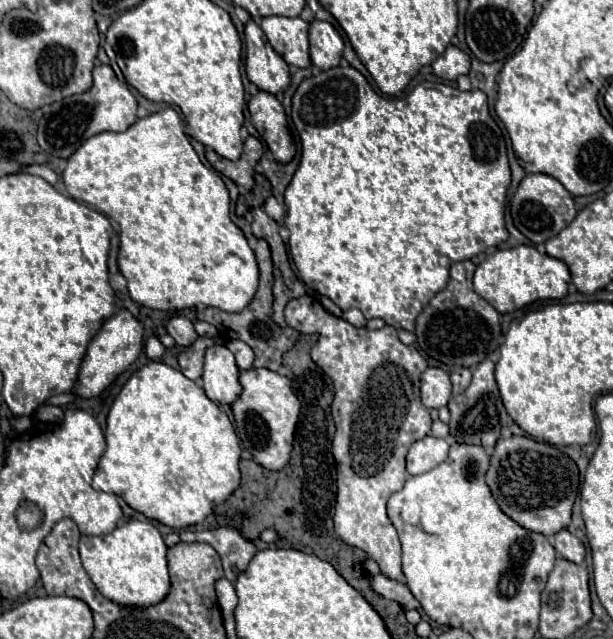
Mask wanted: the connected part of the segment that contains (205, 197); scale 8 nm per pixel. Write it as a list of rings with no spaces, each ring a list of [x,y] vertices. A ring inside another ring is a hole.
[[[172,107],[138,119],[124,133],[104,131],[84,141],[68,159],[64,185],[72,197],[108,213],[120,225],[118,269],[128,281],[132,301],[158,311],[178,311],[202,303],[226,313],[240,313],[250,305],[258,289],[254,251],[242,229],[230,219],[230,195],[224,181],[198,159]]]

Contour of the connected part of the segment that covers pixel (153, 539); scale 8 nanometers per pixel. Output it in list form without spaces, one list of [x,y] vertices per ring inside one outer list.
[[[133,519],[108,535],[80,537],[82,565],[96,589],[110,601],[130,607],[150,607],[160,603],[170,591],[170,575],[166,565],[166,543],[150,521]]]

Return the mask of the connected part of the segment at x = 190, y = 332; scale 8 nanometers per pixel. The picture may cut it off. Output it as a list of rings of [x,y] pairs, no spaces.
[[[180,315],[172,317],[172,319],[168,321],[168,327],[166,327],[166,329],[168,329],[168,335],[170,335],[170,337],[176,341],[176,345],[180,345],[180,347],[188,347],[188,345],[192,345],[192,343],[198,339],[198,335],[196,335],[190,319],[180,317]]]

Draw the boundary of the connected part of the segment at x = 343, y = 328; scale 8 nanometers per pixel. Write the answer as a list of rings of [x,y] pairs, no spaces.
[[[308,295],[294,299],[286,305],[284,311],[286,325],[300,333],[320,333],[316,347],[312,347],[312,361],[332,379],[334,383],[334,403],[332,415],[336,423],[336,435],[332,441],[332,455],[338,463],[338,479],[336,479],[336,507],[334,507],[334,529],[342,541],[362,549],[368,557],[372,557],[382,575],[394,581],[402,581],[402,549],[400,539],[386,515],[388,497],[404,487],[406,481],[406,453],[414,441],[424,439],[430,433],[432,419],[428,409],[420,403],[420,375],[428,367],[426,359],[412,347],[404,345],[398,339],[394,327],[382,327],[378,331],[370,331],[366,327],[352,327],[348,321],[330,315],[318,299]]]

